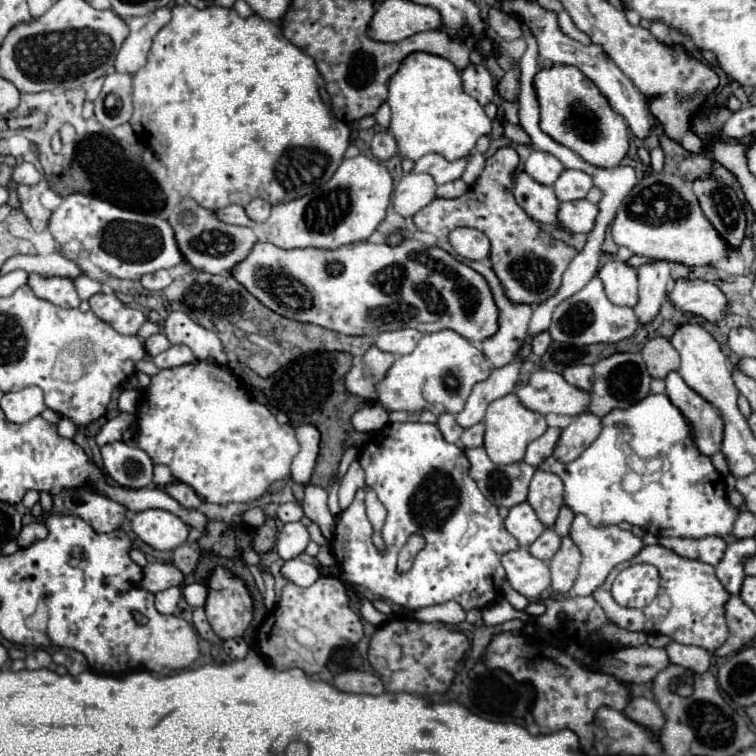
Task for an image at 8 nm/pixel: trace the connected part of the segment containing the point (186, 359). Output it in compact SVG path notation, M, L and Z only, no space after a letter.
M170 346L168 350L160 352L158 356L152 358L152 362L158 368L174 368L174 366L182 366L182 364L190 364L194 362L196 356L192 354L192 350L188 346Z

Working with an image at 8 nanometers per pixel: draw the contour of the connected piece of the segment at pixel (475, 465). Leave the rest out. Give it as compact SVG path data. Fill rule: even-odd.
M464 448L464 454L470 462L470 478L492 504L512 508L526 500L528 484L536 472L534 466L526 462L496 466L484 448Z

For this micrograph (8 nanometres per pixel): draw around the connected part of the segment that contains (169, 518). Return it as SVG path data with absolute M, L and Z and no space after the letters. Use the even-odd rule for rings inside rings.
M142 510L130 522L132 532L156 550L174 550L186 542L186 524L168 510Z

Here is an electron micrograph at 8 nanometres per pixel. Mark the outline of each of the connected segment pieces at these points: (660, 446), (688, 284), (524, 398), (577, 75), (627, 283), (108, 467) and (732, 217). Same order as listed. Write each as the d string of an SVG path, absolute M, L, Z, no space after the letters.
M648 394L646 398L636 402L636 406L628 406L624 410L612 410L602 418L602 424L604 426L600 436L574 462L564 464L550 456L538 466L540 470L554 472L564 482L564 504L570 506L574 514L588 516L588 520L594 526L628 522L640 526L642 530L658 538L698 540L706 536L726 536L732 532L732 524L738 518L740 510L730 506L726 498L724 476L712 466L710 456L700 454L700 448L696 446L694 440L694 428L684 418L684 414L670 402L666 394Z
M678 280L670 294L670 302L694 316L700 316L712 324L726 316L728 300L722 290L706 280Z
M536 370L528 382L518 388L518 398L520 402L528 408L528 410L534 410L534 412L540 412L540 414L566 414L566 416L578 416L582 412L588 410L590 406L590 392L586 390L576 390L576 386L570 386L560 374L556 372L550 372L550 370Z
M550 66L534 76L534 90L540 106L540 128L558 144L570 148L596 168L614 168L628 152L628 124L616 114L600 94L598 86L588 80L576 66Z
M620 260L606 262L598 270L606 296L618 306L634 306L638 302L638 276L636 270Z
M122 440L100 448L106 474L122 488L146 488L152 482L152 458Z
M704 176L694 180L694 194L704 216L724 236L730 248L738 250L746 230L746 216L734 188L722 184L714 176Z

